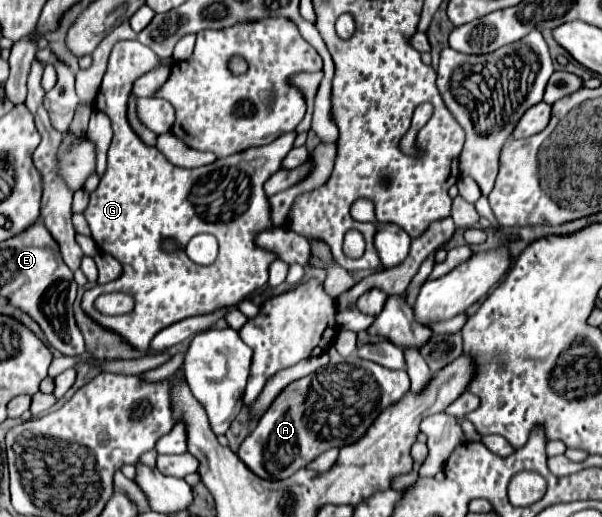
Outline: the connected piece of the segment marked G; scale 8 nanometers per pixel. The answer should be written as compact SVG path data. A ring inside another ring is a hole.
M138 40L118 42L110 54L96 108L110 116L114 140L108 148L106 174L88 204L88 216L92 220L86 218L96 246L122 264L122 274L108 284L96 284L86 290L82 308L96 322L118 332L140 350L146 350L154 336L166 326L188 316L234 306L268 282L268 268L276 258L254 242L260 230L270 230L270 226L274 226L270 218L272 208L262 186L280 170L296 138L296 132L288 132L266 146L246 148L194 170L170 164L156 146L148 146L136 136L126 116L134 82L158 66L170 68L172 60L162 62L162 58ZM196 234L214 234L218 238L220 250L214 264L194 264L182 250L174 254L160 250L162 238L174 238L178 246L184 248ZM110 292L132 296L134 310L122 316L98 312L94 306L96 298Z

